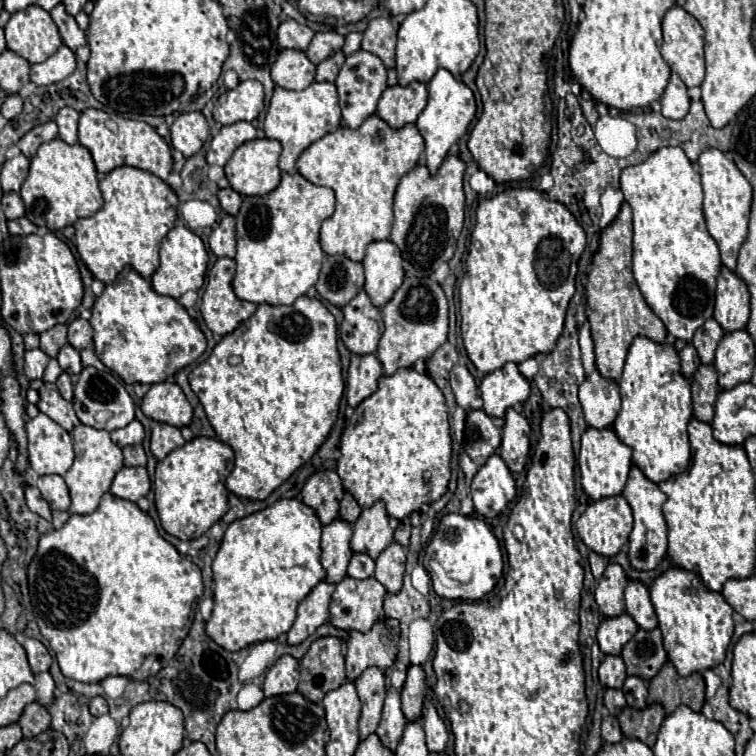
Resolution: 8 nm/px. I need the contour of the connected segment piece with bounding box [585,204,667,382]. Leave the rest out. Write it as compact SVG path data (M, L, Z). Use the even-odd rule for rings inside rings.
M629 204L621 206L619 216L601 232L599 250L593 254L591 272L587 278L587 320L591 324L591 336L595 344L597 370L603 378L619 382L627 350L635 336L645 336L657 344L667 342L667 330L663 322L653 314L653 310L643 300L637 282L633 278L631 254L631 208Z

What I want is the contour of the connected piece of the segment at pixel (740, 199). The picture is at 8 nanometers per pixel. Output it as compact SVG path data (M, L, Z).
M715 148L705 150L699 156L697 164L699 164L701 184L703 184L703 192L705 192L703 212L705 212L705 220L707 220L707 230L721 250L721 264L725 268L733 270L735 262L737 262L739 248L743 246L743 242L747 238L749 208L751 208L751 184L737 170L735 162L721 150L715 150Z

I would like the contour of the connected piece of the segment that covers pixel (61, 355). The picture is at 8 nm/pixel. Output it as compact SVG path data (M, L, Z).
M65 344L61 350L59 350L57 361L64 372L68 374L79 374L83 369L80 353L71 346L71 344Z

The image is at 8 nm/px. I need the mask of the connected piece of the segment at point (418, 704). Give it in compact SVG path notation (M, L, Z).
M409 666L407 680L401 690L401 710L409 720L419 720L425 700L425 672L421 666Z

